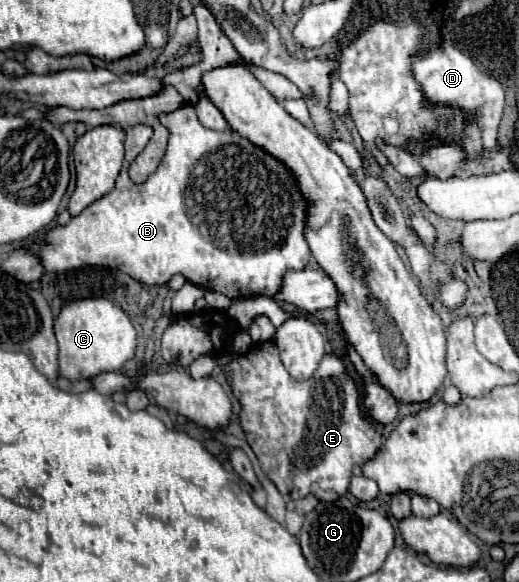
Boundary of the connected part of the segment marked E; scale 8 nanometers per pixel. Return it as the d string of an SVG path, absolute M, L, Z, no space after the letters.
M261 342L253 344L247 354L233 358L223 368L223 374L235 398L241 402L241 426L247 442L259 458L265 474L275 482L281 494L287 492L291 498L313 494L323 502L333 502L347 492L353 466L365 464L381 448L381 434L363 412L361 392L337 354L327 354L309 380L295 380L285 370L275 342Z

